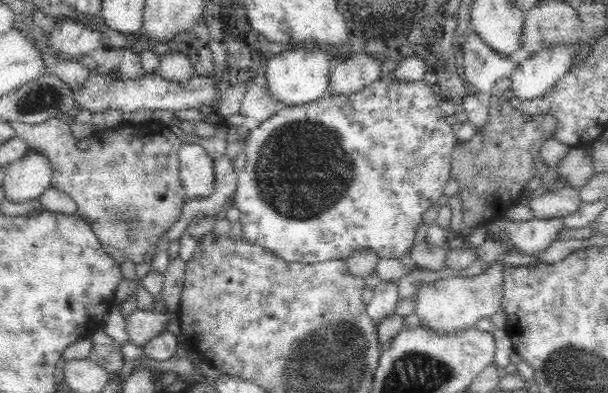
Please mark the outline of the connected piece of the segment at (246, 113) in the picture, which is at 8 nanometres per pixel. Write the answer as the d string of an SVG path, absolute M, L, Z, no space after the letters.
M251 82L243 93L239 114L243 115L244 118L251 117L251 119L263 122L270 119L279 107L277 102L269 97L265 87Z

